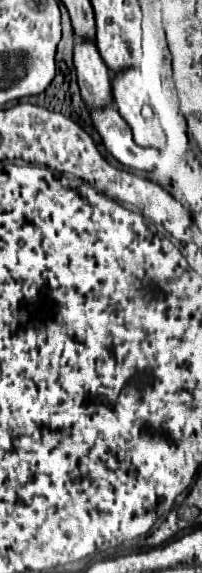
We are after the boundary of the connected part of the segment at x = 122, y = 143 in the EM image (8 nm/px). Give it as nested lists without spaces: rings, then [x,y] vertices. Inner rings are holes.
[[[108,106],[104,110],[92,110],[92,122],[102,136],[106,150],[122,164],[132,170],[150,172],[160,152],[154,148],[142,148],[132,140],[130,126],[122,120],[116,106]]]

